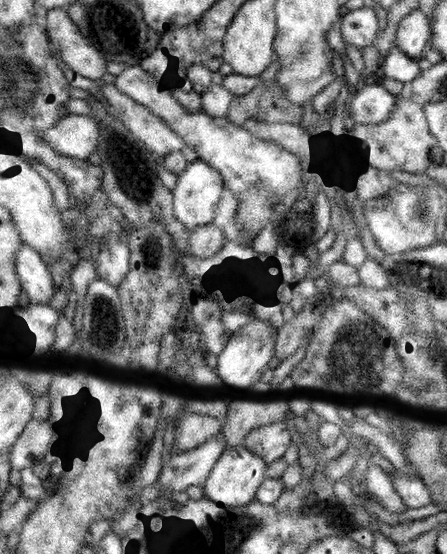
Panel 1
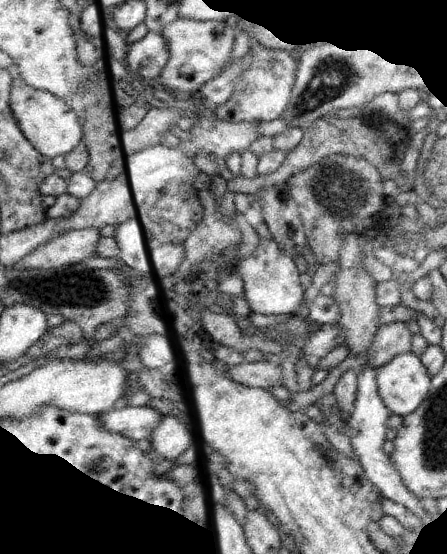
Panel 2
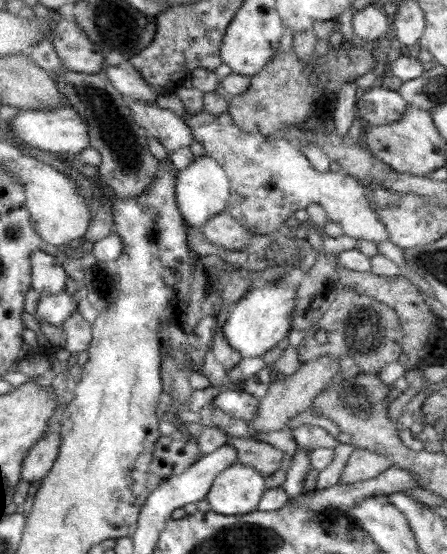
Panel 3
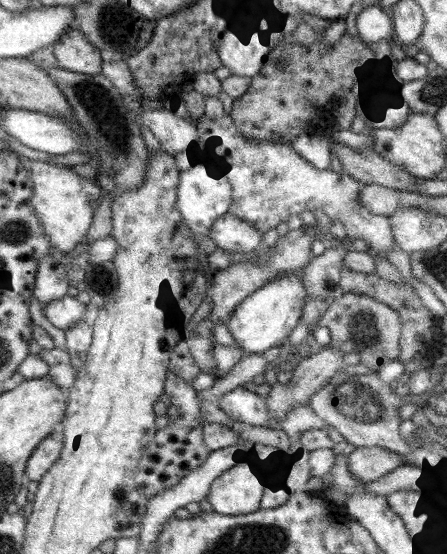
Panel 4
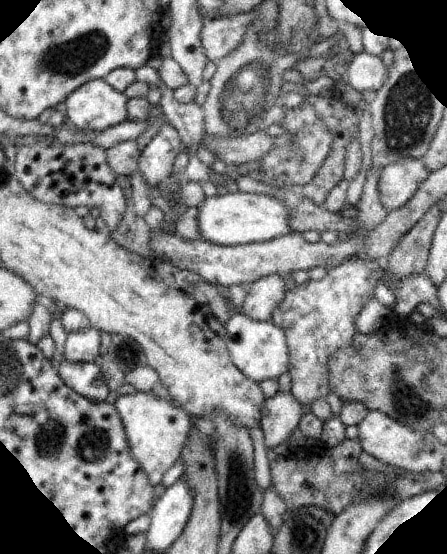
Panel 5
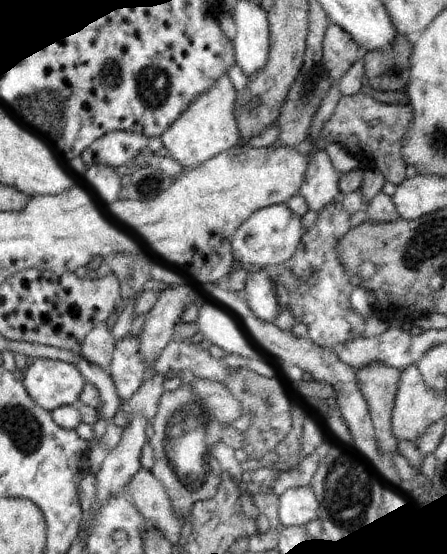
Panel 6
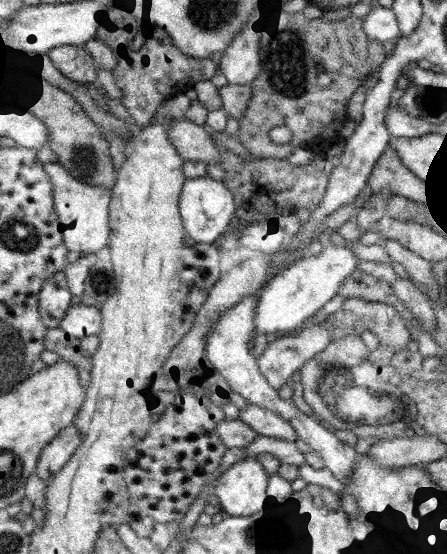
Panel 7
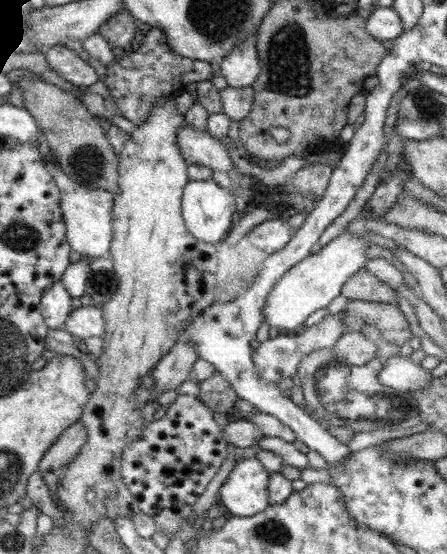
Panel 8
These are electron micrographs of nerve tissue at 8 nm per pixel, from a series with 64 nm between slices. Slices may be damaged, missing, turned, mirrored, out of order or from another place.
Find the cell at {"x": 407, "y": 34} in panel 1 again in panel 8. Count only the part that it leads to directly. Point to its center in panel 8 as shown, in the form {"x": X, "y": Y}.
{"x": 408, "y": 5}

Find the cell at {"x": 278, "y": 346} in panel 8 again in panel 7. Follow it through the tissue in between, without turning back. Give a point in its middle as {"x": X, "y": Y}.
{"x": 283, "y": 358}

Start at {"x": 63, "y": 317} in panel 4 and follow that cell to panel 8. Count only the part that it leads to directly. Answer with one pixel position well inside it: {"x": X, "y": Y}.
{"x": 84, "y": 323}

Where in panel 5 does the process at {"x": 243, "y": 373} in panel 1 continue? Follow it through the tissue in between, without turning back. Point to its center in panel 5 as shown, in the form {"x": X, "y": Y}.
{"x": 235, "y": 218}

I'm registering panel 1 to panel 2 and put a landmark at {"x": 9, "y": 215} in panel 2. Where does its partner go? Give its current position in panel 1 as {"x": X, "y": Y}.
{"x": 153, "y": 62}

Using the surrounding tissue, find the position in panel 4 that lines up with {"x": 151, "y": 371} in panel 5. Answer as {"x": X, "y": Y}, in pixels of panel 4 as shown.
{"x": 108, "y": 252}

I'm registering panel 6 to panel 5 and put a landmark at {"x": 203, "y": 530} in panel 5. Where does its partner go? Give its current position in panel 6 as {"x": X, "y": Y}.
{"x": 290, "y": 43}

